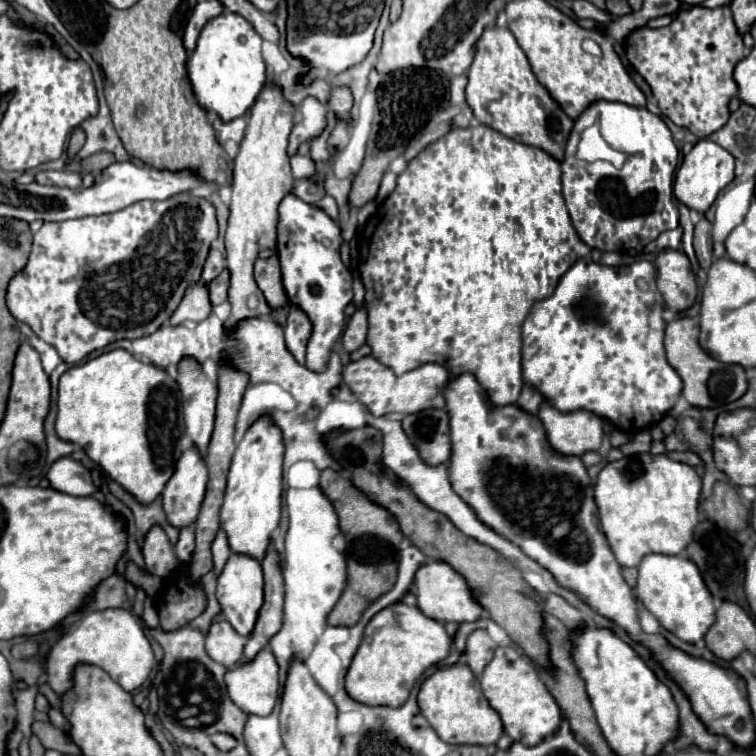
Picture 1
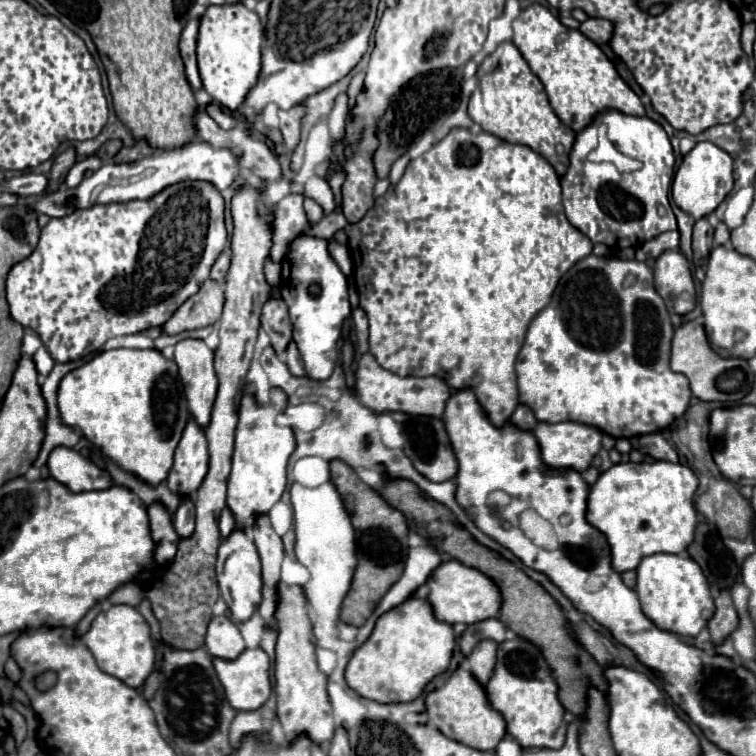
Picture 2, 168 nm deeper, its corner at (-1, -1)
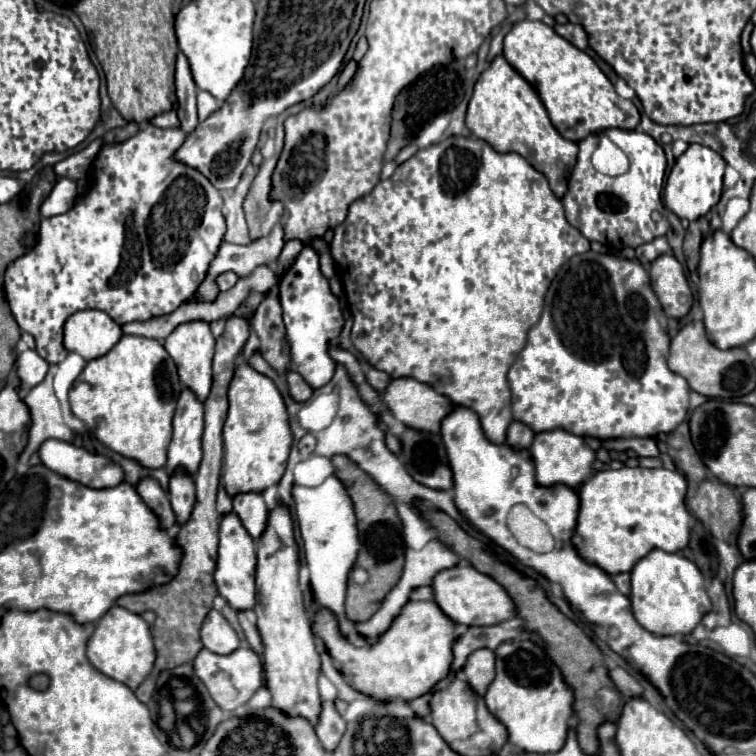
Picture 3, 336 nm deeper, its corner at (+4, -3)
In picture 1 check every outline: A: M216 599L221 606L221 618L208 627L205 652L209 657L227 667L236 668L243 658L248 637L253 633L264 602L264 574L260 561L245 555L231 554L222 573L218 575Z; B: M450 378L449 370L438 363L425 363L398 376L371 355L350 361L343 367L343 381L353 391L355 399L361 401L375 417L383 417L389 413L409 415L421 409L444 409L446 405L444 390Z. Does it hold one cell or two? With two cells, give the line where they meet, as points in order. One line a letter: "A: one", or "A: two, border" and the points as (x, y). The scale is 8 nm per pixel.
A: two, border (220, 618), (225, 619), (240, 634), (247, 638)
B: one

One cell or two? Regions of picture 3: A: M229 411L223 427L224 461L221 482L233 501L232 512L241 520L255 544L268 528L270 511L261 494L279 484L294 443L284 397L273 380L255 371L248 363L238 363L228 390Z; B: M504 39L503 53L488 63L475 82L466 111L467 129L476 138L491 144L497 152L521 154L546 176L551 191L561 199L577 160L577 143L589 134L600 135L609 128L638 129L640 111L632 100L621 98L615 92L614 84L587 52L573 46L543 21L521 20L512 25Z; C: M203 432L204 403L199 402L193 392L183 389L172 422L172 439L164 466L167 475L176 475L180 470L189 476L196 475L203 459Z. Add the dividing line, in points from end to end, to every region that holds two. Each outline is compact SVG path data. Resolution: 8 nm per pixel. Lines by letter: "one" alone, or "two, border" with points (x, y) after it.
A: two, border (260, 493), (249, 491), (244, 494), (238, 494), (232, 499)
B: two, border (502, 53), (536, 90), (552, 125), (566, 139), (576, 143)
C: one

